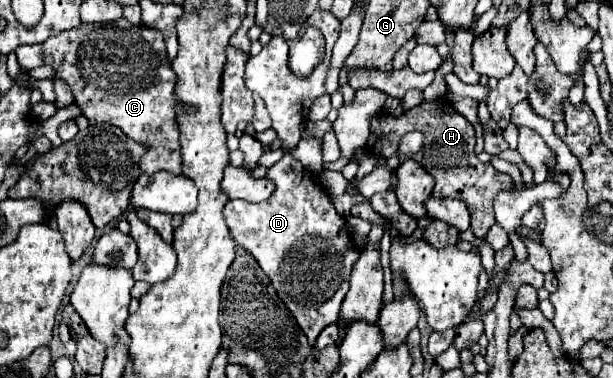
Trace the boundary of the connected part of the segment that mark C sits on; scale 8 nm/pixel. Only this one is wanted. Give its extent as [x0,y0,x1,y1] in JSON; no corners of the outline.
[17,18,183,176]

